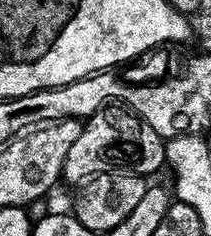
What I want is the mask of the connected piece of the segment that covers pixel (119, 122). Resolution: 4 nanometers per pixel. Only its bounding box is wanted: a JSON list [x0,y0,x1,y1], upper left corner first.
[62,106,166,185]

